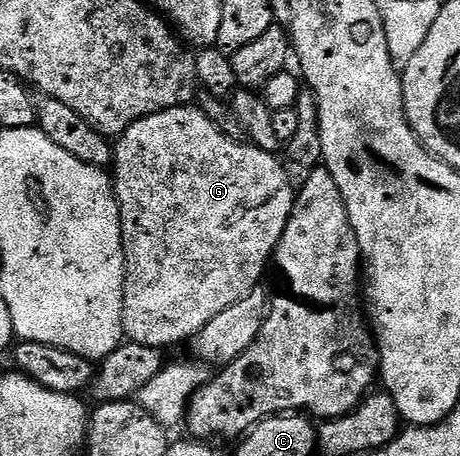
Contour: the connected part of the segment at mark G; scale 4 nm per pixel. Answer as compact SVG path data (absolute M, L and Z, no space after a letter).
M194 104L182 105L176 109L166 109L152 117L143 117L136 125L130 125L120 133L113 145L113 184L115 197L119 201L121 231L123 232L123 250L125 251L125 291L123 292L123 335L127 341L141 343L145 347L166 350L167 345L179 345L190 342L225 307L233 307L245 295L249 295L260 284L263 272L272 264L275 248L291 218L297 196L296 186L290 177L284 162L274 153L261 151L255 145L244 143L234 137L228 137Z

